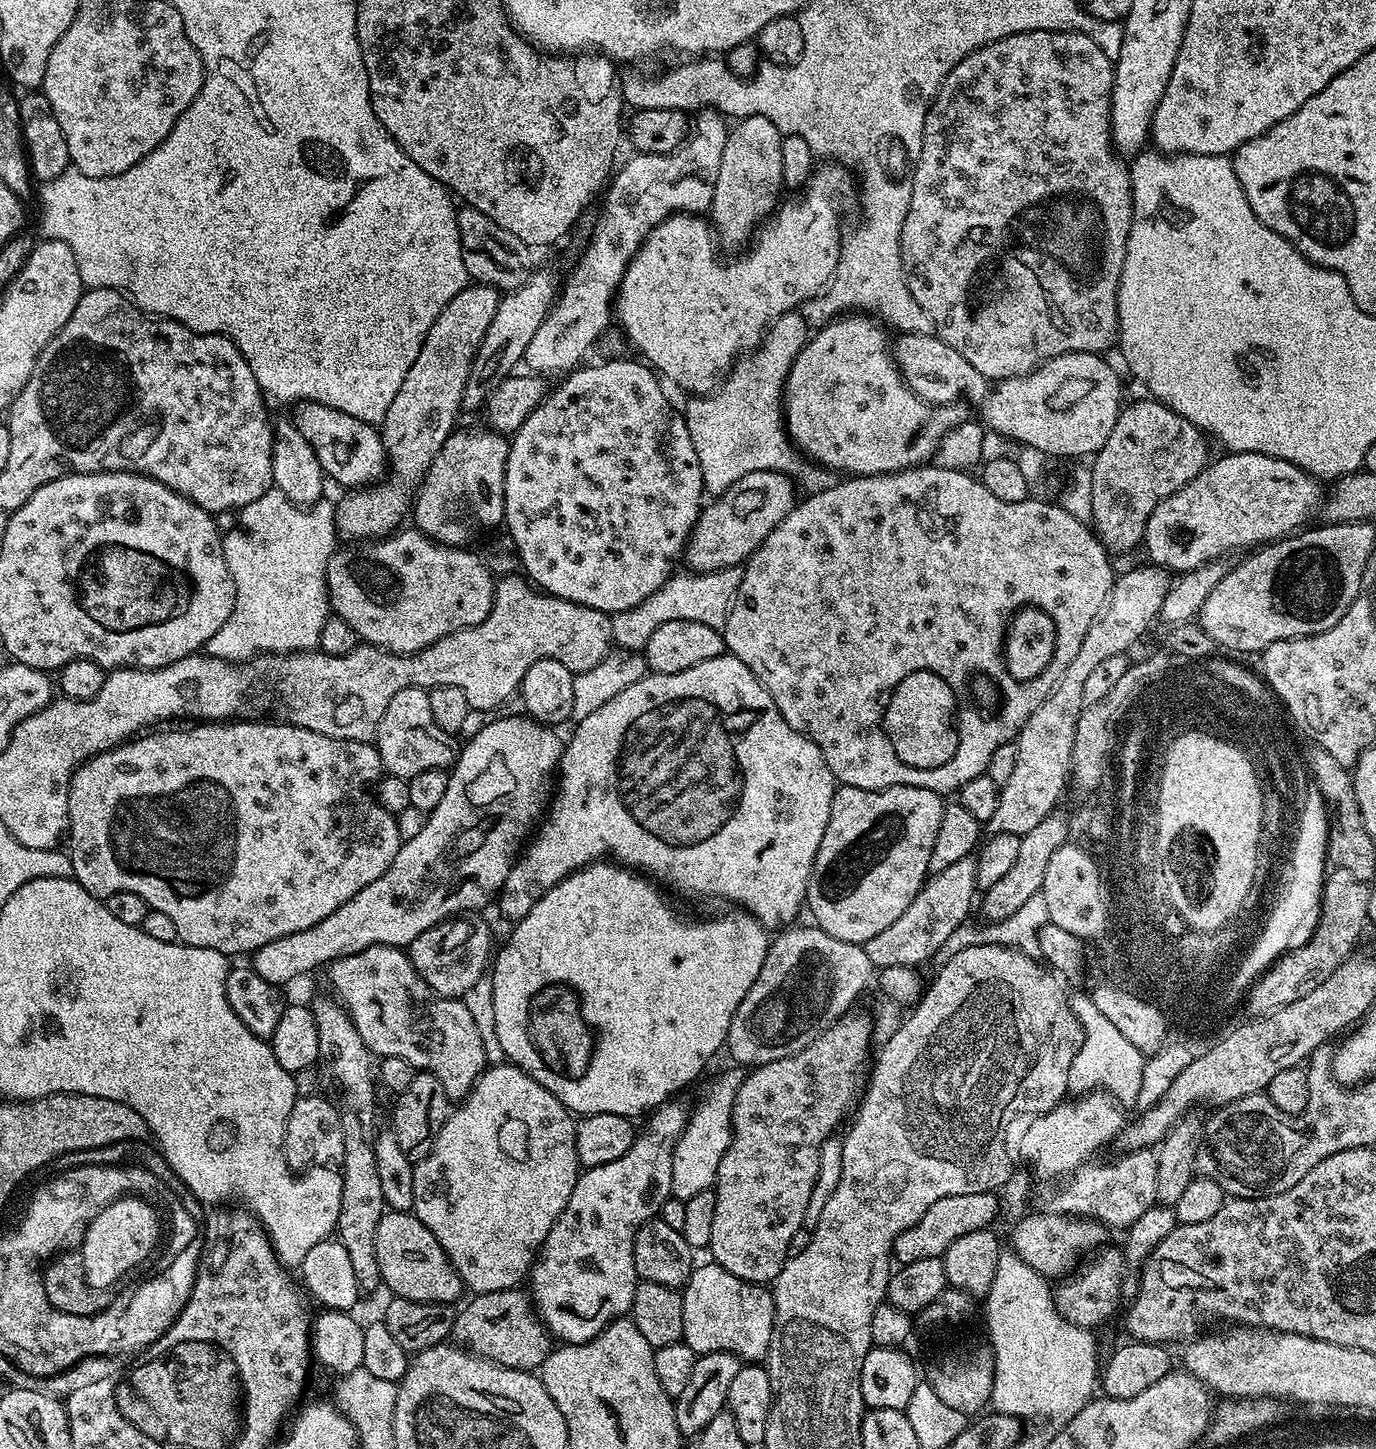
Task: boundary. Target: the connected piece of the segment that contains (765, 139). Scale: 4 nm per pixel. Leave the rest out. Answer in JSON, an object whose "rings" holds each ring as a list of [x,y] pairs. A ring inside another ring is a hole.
{"rings":[[[746,116],[737,124],[740,125],[729,131],[728,141],[722,150],[722,166],[718,170],[718,182],[714,186],[714,198],[710,209],[710,217],[712,216],[710,224],[719,243],[721,240],[722,243],[729,244],[732,248],[746,243],[748,239],[751,241],[758,228],[756,223],[763,216],[771,217],[777,211],[776,199],[779,198],[780,192],[782,193],[784,182],[782,178],[782,146],[780,145],[782,133],[774,126],[774,122],[770,122],[770,118],[765,116]]]}

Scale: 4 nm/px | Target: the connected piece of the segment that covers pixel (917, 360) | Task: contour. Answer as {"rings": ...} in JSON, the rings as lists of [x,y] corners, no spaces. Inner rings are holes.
{"rings":[[[906,332],[897,335],[897,337],[896,344],[894,340],[896,367],[900,369],[900,374],[903,376],[905,384],[921,400],[927,400],[931,405],[950,404],[959,401],[961,398],[968,402],[973,402],[972,400],[976,400],[975,402],[983,401],[990,388],[989,381],[982,374],[978,374],[978,370],[974,370],[974,366],[970,366],[970,362],[966,362],[966,358],[962,358],[962,354],[958,354],[958,350],[954,350],[946,341],[935,334],[928,335],[922,332]]]}

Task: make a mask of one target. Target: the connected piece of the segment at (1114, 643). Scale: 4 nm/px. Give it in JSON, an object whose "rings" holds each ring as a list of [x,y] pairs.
{"rings":[[[1159,566],[1148,568],[1132,568],[1115,577],[1112,589],[1104,603],[1103,610],[1096,615],[1092,625],[1086,630],[1086,638],[1078,646],[1078,654],[1070,658],[1060,683],[1026,718],[1026,726],[1022,726],[1014,743],[1018,750],[1018,762],[1014,766],[1014,774],[1010,774],[1010,782],[1000,789],[1000,805],[994,810],[994,818],[986,822],[989,833],[1009,832],[1022,837],[1038,822],[1053,815],[1056,799],[1064,792],[1072,771],[1072,747],[1076,741],[1076,727],[1080,711],[1084,709],[1082,686],[1086,686],[1086,677],[1105,660],[1114,658],[1114,654],[1125,654],[1144,636],[1148,623],[1160,615],[1160,607],[1166,598],[1170,585],[1170,576]]]}

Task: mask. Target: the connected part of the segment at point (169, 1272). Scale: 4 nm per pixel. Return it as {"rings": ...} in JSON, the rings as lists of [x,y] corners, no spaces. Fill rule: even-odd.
{"rings":[[[199,1239],[192,1240],[190,1246],[186,1246],[186,1250],[182,1250],[182,1254],[178,1254],[178,1258],[166,1266],[160,1280],[152,1280],[152,1284],[147,1284],[144,1279],[139,1281],[140,1292],[136,1292],[136,1300],[132,1300],[128,1316],[124,1316],[124,1332],[128,1332],[128,1336],[124,1336],[124,1344],[129,1350],[148,1348],[158,1338],[162,1338],[162,1334],[166,1334],[166,1330],[170,1330],[172,1323],[180,1317],[180,1311],[192,1293],[196,1271],[202,1265],[200,1243]]]}

